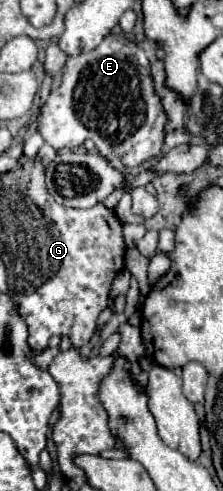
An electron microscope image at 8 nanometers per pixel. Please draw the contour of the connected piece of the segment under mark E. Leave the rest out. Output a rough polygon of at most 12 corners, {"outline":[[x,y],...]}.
{"outline":[[142,47],[68,57],[38,133],[92,139],[116,169],[162,153],[168,115]]}

